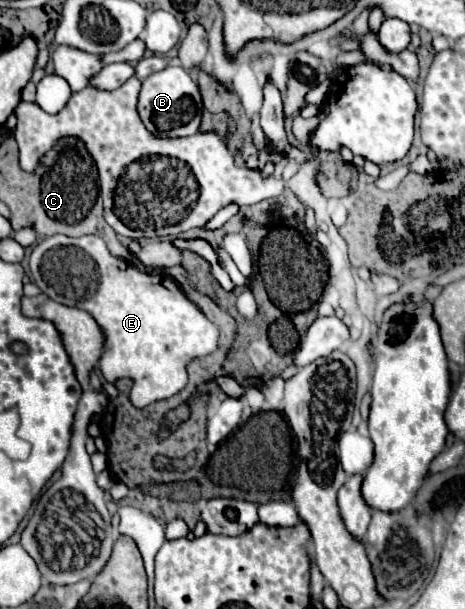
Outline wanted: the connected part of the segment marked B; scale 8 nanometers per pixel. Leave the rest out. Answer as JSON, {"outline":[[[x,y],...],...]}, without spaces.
{"outline":[[[168,66],[160,72],[150,74],[142,82],[138,114],[146,124],[146,128],[156,136],[166,136],[166,138],[192,136],[194,132],[198,132],[202,120],[202,96],[198,84],[190,78],[190,74],[182,66]]]}

